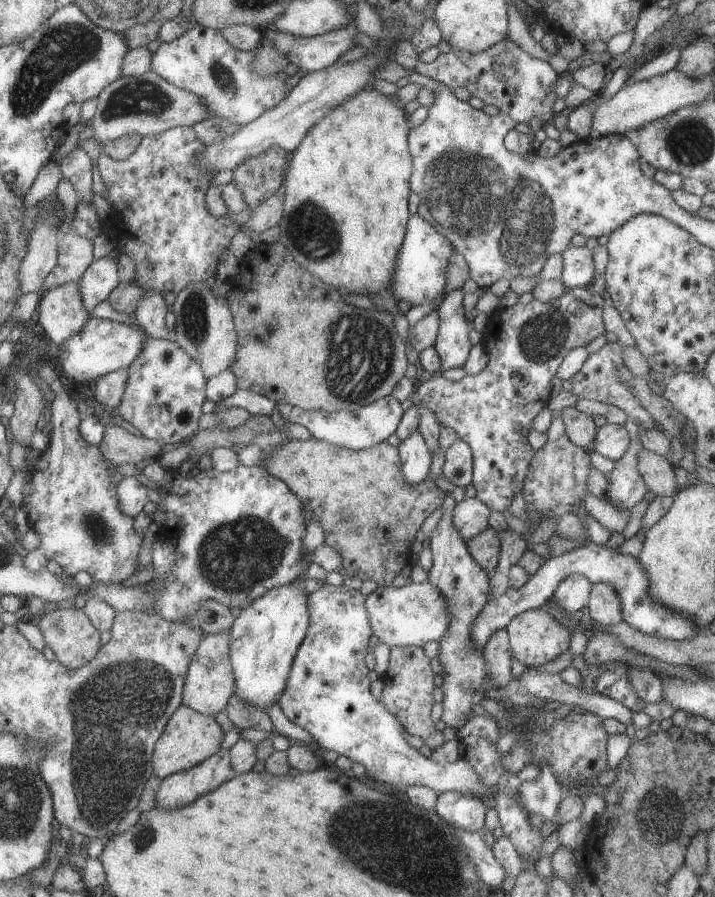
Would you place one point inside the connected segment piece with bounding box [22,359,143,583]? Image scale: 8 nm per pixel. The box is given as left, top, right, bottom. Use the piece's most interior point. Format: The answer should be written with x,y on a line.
73,506

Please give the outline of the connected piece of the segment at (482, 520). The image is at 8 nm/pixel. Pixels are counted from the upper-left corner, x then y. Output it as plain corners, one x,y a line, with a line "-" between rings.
469,493
453,507
452,523
463,540
470,539
487,528
488,514
487,506

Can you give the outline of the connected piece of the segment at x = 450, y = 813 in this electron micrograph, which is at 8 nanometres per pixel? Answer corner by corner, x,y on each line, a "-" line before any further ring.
454,790
443,791
436,796
433,810
451,827
469,832
483,830
486,808
477,796

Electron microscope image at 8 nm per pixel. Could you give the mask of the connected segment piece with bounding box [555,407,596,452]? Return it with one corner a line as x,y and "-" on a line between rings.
564,407
555,414
562,420
568,439
585,452
590,452
596,433
592,417
577,411
575,407

